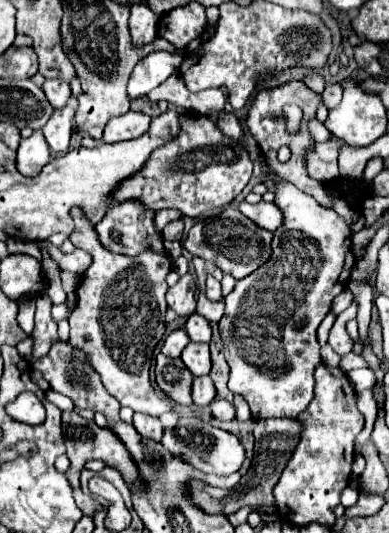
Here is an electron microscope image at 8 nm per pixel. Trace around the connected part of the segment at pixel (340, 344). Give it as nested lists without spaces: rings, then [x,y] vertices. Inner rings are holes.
[[[355,300],[350,304],[348,310],[344,310],[342,314],[336,316],[334,326],[330,328],[330,336],[328,336],[328,344],[334,348],[334,352],[338,352],[340,356],[352,352],[352,340],[346,332],[346,322],[356,318],[358,306]]]

